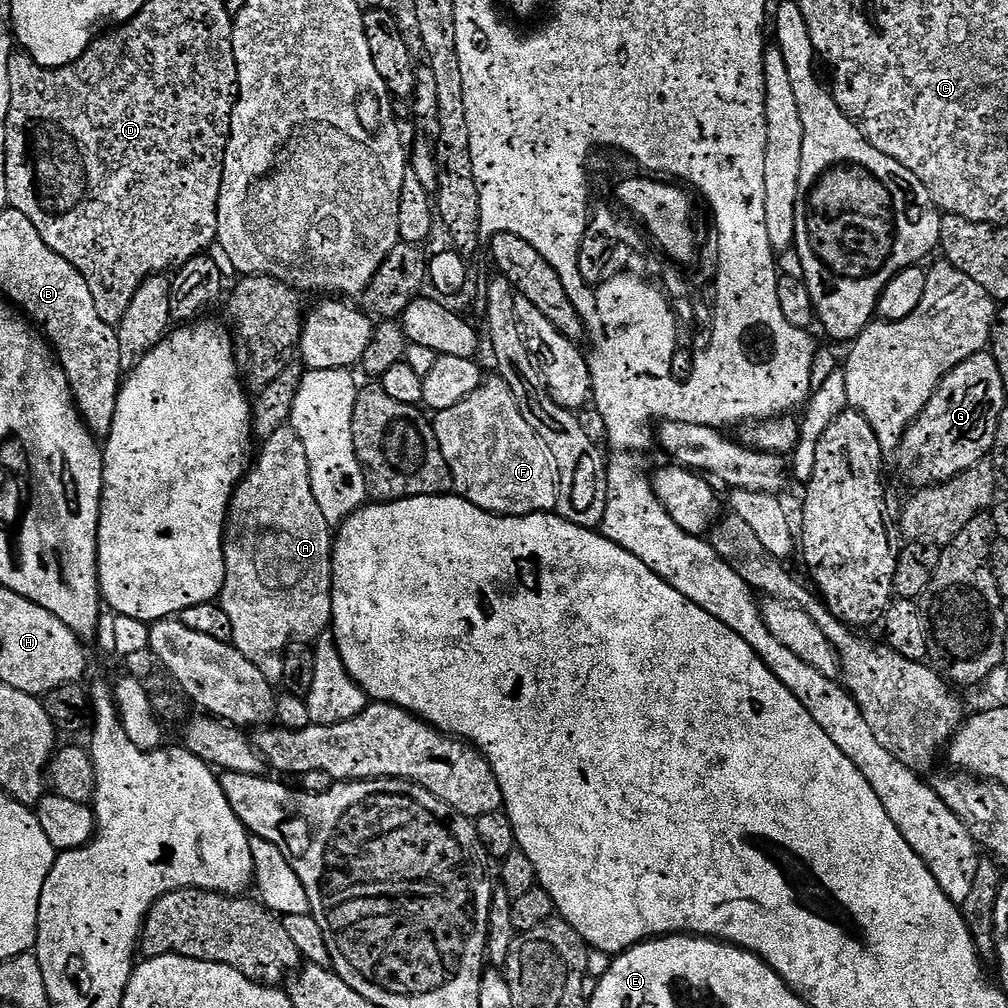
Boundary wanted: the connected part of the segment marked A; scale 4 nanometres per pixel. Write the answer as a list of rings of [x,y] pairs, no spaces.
[[[290,426],[278,430],[262,444],[250,471],[240,481],[228,507],[228,523],[224,529],[224,561],[226,578],[218,603],[230,617],[234,629],[232,644],[272,685],[282,681],[284,652],[293,640],[316,642],[332,623],[332,545],[333,525],[326,522],[310,486],[310,462],[306,462],[306,446]]]

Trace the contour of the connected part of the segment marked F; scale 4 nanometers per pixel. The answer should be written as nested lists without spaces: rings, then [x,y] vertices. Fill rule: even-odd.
[[[492,374],[489,380],[487,377],[481,383],[478,391],[462,398],[458,406],[435,413],[432,428],[436,432],[442,458],[446,458],[446,466],[450,466],[455,495],[499,516],[529,516],[555,509],[560,489],[560,480],[556,476],[556,456],[552,448],[546,446],[538,434],[534,434],[530,422],[522,418],[522,410],[503,376]]]

